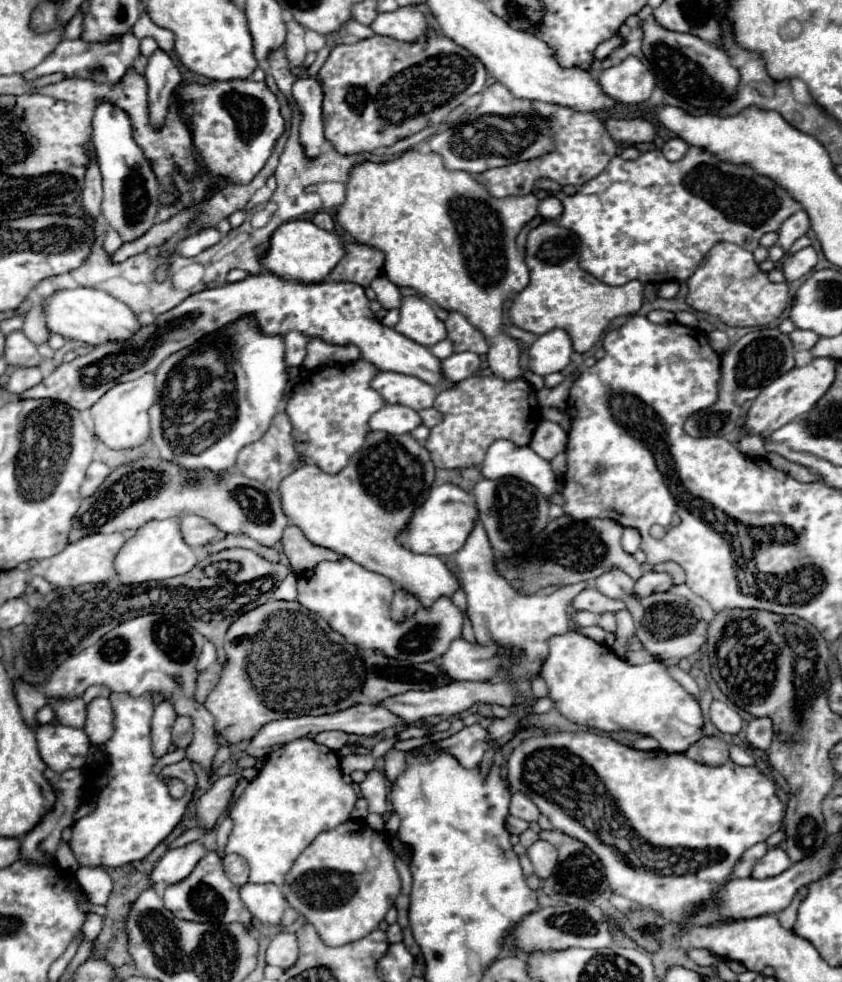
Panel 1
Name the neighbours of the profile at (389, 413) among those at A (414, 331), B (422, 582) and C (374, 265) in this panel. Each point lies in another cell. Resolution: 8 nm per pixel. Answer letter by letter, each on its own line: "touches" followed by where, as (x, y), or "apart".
A: apart
B: touches (389, 432)
C: apart

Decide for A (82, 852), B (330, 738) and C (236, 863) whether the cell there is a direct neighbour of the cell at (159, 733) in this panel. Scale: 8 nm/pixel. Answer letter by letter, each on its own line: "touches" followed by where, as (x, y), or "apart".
A: touches (150, 735)
B: apart
C: apart

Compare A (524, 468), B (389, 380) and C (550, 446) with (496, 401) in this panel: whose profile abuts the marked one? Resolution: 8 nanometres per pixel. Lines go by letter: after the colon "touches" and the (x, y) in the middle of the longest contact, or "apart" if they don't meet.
A: touches (499, 439)
B: touches (435, 397)
C: touches (534, 430)

